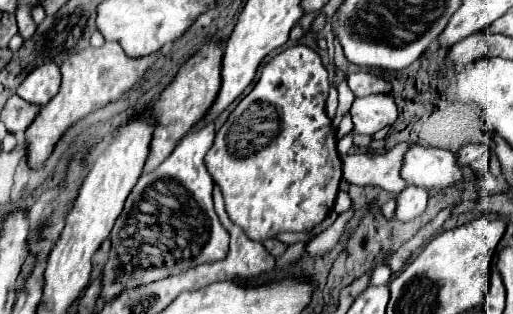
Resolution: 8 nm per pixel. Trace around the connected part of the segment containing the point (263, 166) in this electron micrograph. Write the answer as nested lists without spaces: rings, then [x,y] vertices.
[[[305,45],[285,49],[263,67],[251,93],[233,109],[205,155],[205,167],[223,193],[229,219],[245,229],[253,241],[263,241],[283,231],[307,231],[333,209],[341,181],[341,159],[335,149],[337,135],[325,111],[329,87],[329,73],[313,49]]]

